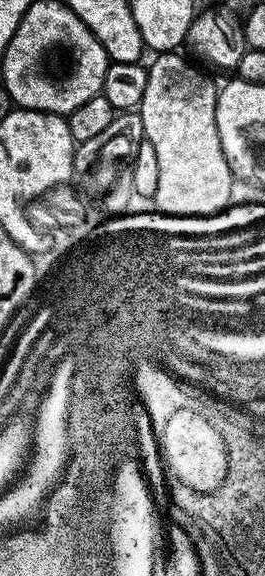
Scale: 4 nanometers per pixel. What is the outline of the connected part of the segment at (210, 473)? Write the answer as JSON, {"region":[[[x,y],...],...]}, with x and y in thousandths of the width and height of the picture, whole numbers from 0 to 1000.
{"region":[[[657,712],[649,724],[634,724],[634,731],[600,740],[600,750],[608,755],[596,757],[592,767],[608,773],[608,795],[623,800],[623,809],[642,816],[653,825],[645,825],[649,835],[683,837],[691,842],[702,842],[706,847],[732,849],[736,854],[751,856],[796,856],[804,851],[819,851],[834,840],[842,840],[845,828],[857,825],[860,813],[860,785],[857,778],[845,774],[842,760],[826,757],[789,731],[770,729],[766,722],[751,722],[751,715],[740,712]]]}

